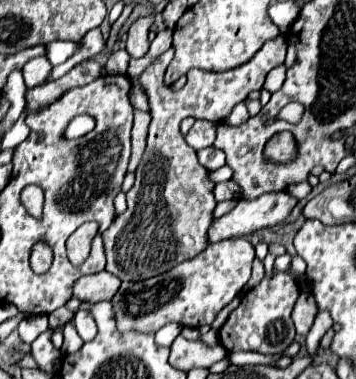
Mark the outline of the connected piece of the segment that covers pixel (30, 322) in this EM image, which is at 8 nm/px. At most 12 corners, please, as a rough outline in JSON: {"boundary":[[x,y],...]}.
{"boundary":[[47,315],[25,317],[17,331],[33,343],[49,328]]}

